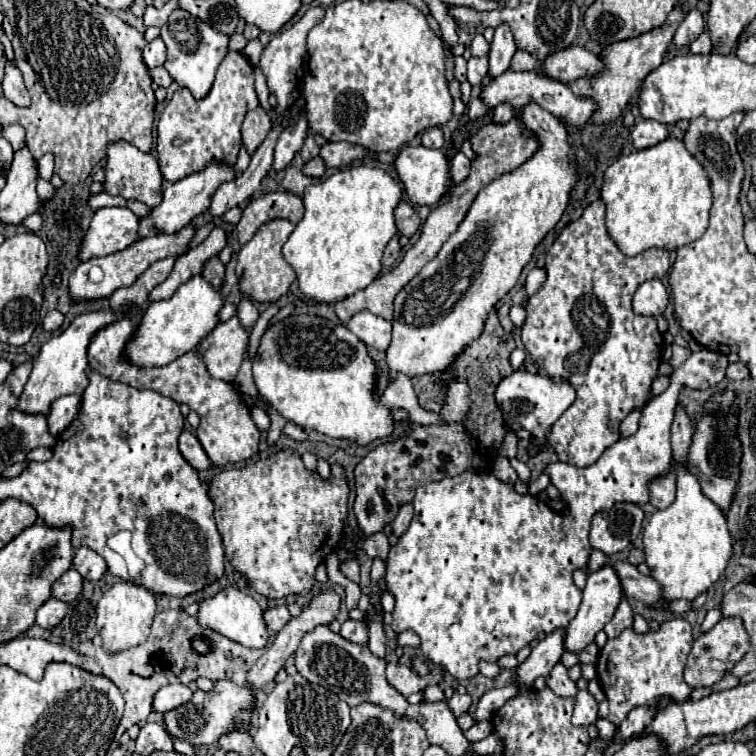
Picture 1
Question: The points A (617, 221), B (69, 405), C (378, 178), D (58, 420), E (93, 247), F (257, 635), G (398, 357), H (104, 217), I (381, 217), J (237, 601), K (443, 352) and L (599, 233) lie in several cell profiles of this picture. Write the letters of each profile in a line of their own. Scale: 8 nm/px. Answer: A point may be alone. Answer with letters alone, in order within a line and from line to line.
A
B D
C I
E H
F J
G K
L

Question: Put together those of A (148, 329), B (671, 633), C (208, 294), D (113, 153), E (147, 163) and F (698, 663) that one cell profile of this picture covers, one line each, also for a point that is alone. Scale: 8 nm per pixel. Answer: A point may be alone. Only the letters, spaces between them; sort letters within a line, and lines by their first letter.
A C
B
D E
F

